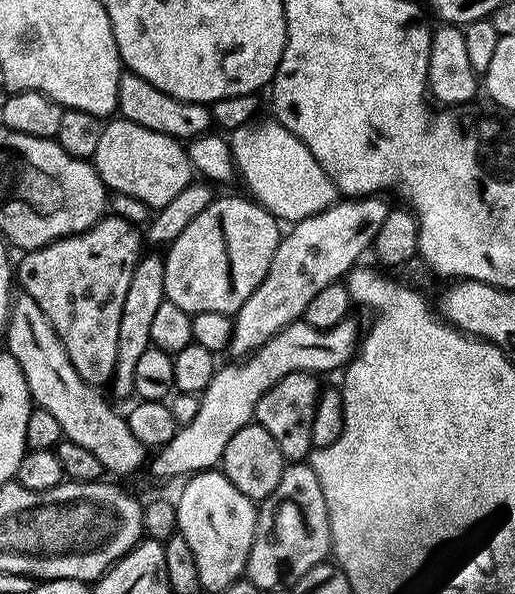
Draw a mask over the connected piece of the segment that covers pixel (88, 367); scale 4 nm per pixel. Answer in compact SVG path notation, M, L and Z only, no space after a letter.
M105 215L101 217L97 225L91 225L86 231L75 233L72 237L63 237L54 243L50 243L41 249L30 249L23 254L24 257L18 261L18 285L23 292L30 295L30 299L34 299L34 303L38 303L38 307L42 307L42 311L46 315L46 319L50 319L50 323L54 327L54 331L58 335L58 339L62 343L62 347L66 347L66 355L70 355L70 363L74 363L74 367L78 371L78 375L82 375L84 381L97 387L104 387L112 380L112 372L116 366L116 356L118 355L118 327L122 319L122 303L126 303L126 291L130 291L130 279L136 270L136 263L142 256L142 248L140 249L140 237L142 241L142 233L135 225L131 225L126 219L115 215Z

